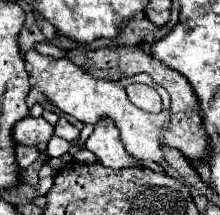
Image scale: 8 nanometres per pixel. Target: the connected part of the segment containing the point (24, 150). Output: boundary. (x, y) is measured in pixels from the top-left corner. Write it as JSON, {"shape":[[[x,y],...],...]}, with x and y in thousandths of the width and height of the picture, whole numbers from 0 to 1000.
{"shape":[[[73,674],[73,749],[100,786],[118,786],[127,767],[145,767],[173,730],[182,730],[182,693],[173,684],[118,684],[118,674]]]}

